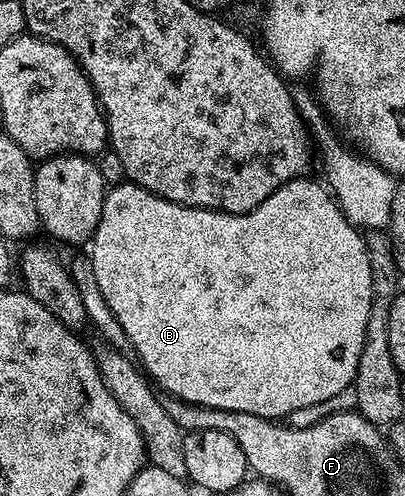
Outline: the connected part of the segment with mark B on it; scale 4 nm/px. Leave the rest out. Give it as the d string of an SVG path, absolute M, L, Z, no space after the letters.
M310 179L289 180L251 212L213 212L210 208L189 208L168 202L129 182L113 185L107 191L100 222L88 244L92 270L96 270L96 283L100 285L100 294L104 294L104 302L108 302L112 314L120 318L120 326L124 326L124 334L128 334L134 347L134 356L145 375L163 393L166 391L167 397L196 406L236 410L263 416L265 420L278 420L302 406L327 401L353 385L356 366L360 362L360 350L364 346L368 310L372 306L372 266L368 266L368 250L363 233L350 223L333 195L321 183L318 185Z

